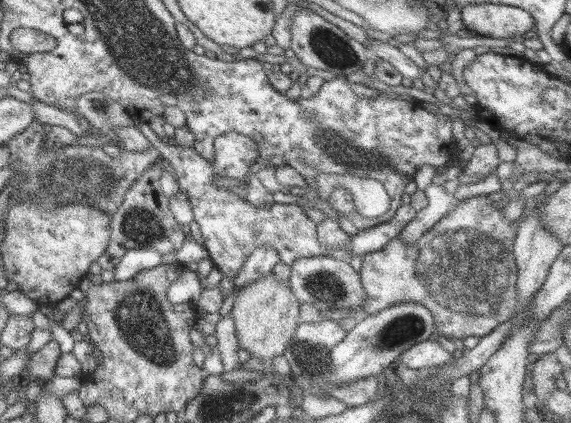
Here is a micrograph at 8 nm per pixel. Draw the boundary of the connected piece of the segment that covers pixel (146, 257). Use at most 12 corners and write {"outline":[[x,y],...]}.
{"outline":[[151,248],[126,250],[112,269],[112,281],[133,278],[161,265]]}

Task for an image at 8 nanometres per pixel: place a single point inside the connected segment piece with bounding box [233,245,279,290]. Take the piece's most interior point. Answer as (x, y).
(262, 259)

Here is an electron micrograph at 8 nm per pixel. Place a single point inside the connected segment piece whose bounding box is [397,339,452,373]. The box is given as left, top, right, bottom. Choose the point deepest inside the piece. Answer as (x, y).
(425, 353)

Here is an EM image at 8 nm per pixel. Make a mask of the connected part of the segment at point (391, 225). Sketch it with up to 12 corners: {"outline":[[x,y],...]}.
{"outline":[[400,203],[391,219],[349,237],[353,256],[381,250],[415,216]]}

